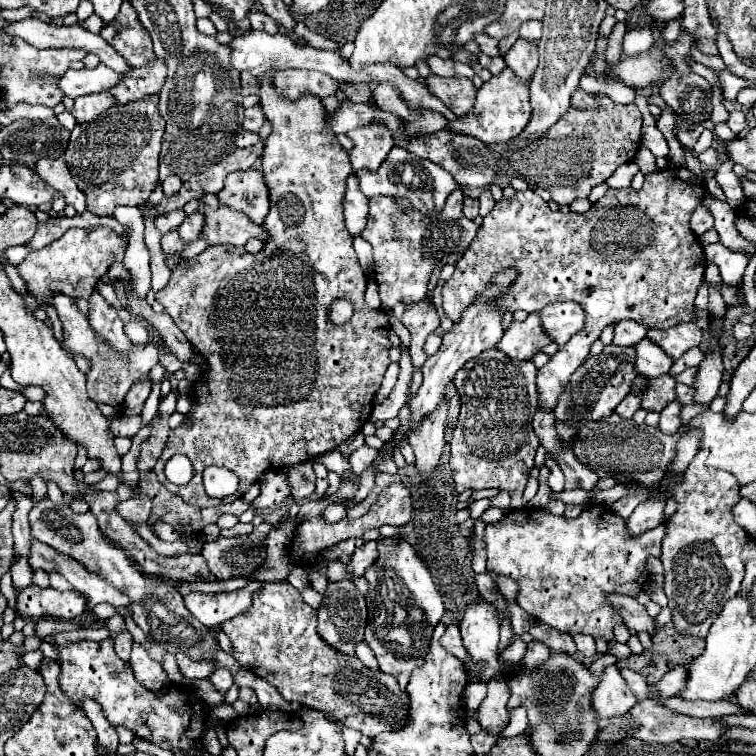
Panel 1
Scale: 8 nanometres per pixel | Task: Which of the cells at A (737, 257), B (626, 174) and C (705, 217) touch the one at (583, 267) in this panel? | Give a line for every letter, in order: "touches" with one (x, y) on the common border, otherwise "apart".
A: touches (704, 253)
B: touches (619, 188)
C: touches (690, 219)

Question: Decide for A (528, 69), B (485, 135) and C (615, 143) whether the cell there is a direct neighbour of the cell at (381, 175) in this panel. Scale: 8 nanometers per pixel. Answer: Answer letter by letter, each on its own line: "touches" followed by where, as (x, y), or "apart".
A: apart
B: apart
C: touches (431, 161)

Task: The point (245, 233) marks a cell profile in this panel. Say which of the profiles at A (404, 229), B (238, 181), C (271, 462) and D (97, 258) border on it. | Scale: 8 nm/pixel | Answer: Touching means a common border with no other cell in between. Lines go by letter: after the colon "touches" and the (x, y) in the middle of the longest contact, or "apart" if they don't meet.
A: apart
B: touches (243, 213)
C: touches (227, 245)
D: apart

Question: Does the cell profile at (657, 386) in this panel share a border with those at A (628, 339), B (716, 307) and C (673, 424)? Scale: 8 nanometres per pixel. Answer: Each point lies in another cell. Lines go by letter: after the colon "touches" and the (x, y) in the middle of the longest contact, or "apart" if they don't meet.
A: apart
B: apart
C: touches (667, 404)

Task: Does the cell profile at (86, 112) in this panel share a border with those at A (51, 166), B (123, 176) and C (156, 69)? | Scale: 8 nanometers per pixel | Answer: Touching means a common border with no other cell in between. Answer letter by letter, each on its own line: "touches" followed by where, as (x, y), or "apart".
A: apart
B: touches (96, 116)
C: touches (112, 96)

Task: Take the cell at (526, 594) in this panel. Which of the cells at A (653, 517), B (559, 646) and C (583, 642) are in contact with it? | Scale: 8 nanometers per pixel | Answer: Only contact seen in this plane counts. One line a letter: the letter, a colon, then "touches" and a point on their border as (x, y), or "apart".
A: touches (643, 532)
B: touches (552, 627)
C: touches (585, 633)

